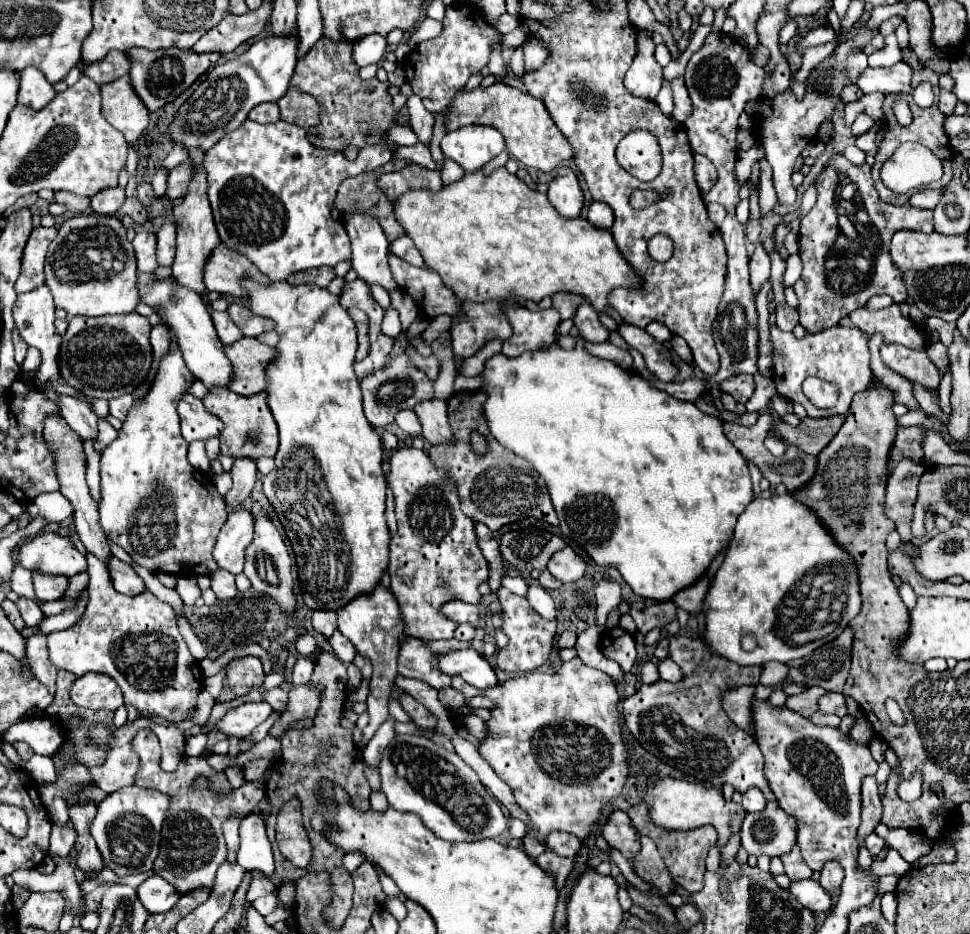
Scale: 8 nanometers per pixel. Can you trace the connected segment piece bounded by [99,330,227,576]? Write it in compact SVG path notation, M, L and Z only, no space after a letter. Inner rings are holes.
M169 330L169 340L171 348L161 358L149 392L135 400L117 440L101 454L101 528L137 564L157 574L213 574L217 564L211 552L227 520L227 506L211 476L187 462L177 404L195 378L183 362L173 330Z

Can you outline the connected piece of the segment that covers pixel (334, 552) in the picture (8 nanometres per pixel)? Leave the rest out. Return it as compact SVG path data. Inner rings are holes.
M243 282L243 286L249 290L249 308L265 318L271 318L277 326L277 334L281 336L281 342L277 344L279 356L269 364L267 368L267 380L269 380L269 408L273 412L273 418L279 426L279 452L275 456L275 470L269 472L263 478L263 492L273 504L287 538L293 546L295 552L295 562L297 562L297 572L299 572L299 586L303 594L303 602L309 610L341 610L347 602L351 602L359 594L369 594L381 580L381 576L389 568L389 528L385 520L385 476L381 470L381 460L383 460L383 444L381 436L377 430L367 422L361 406L361 390L359 390L359 378L353 370L355 364L355 352L357 352L357 334L355 334L355 324L349 318L347 310L339 304L339 296L329 294L325 288L317 288L313 284L301 284L301 286L291 286L287 282L273 282L269 286L261 286L257 282Z

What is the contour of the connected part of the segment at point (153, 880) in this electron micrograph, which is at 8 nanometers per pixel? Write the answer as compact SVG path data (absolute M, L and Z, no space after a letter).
M149 876L137 888L137 896L139 896L141 904L145 906L145 910L151 912L151 914L167 912L179 900L179 894L175 892L175 888L169 882L165 882L163 878L159 878L159 876Z

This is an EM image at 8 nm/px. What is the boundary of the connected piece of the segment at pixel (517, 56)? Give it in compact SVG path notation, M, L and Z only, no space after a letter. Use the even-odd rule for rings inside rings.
M515 48L513 56L511 56L511 60L509 60L509 68L511 68L511 72L513 72L515 76L519 76L519 78L525 74L525 68L523 68L523 50L521 50L521 48Z

